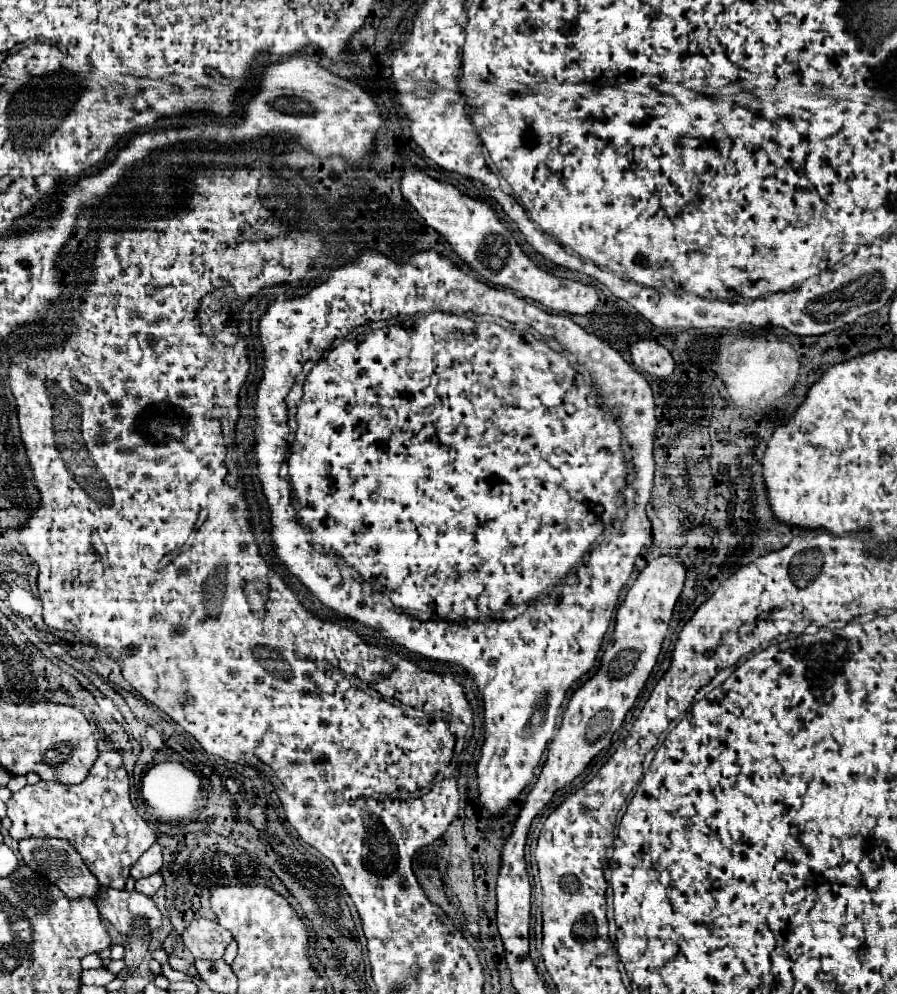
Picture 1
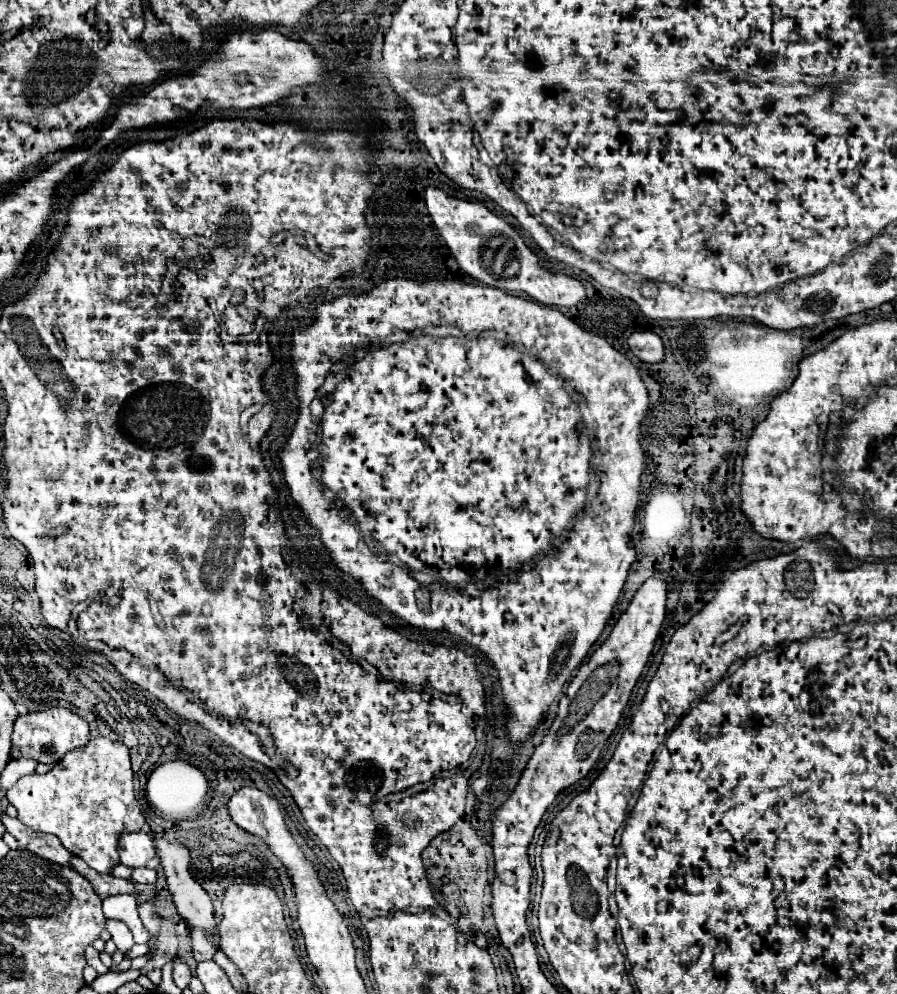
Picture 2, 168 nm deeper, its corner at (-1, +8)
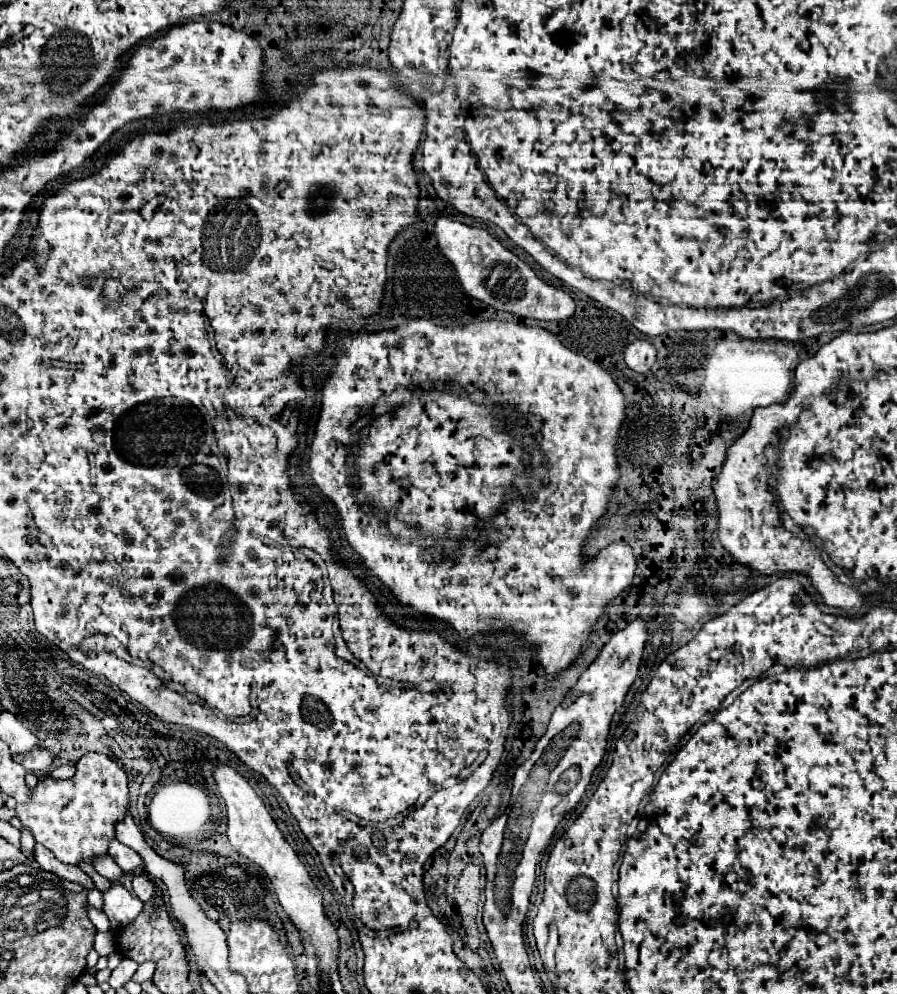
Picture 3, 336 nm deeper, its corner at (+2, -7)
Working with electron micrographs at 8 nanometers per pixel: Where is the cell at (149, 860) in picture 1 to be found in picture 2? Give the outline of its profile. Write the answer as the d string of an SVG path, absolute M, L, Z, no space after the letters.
M122 832L120 834L120 862L130 868L146 866L156 856L154 840L146 832Z

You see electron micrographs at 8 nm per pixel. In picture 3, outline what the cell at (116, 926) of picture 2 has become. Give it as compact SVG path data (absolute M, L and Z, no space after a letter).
M89 907L89 919L91 919L93 925L97 927L97 931L107 931L107 927L109 927L109 919L107 919L107 915L105 915L103 911L97 911L97 909Z

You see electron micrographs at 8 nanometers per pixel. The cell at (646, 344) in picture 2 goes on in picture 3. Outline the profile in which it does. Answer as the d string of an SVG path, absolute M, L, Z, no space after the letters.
M639 339L625 349L625 363L631 371L647 373L651 369L651 365L655 363L655 355L657 355L655 347L649 341Z

